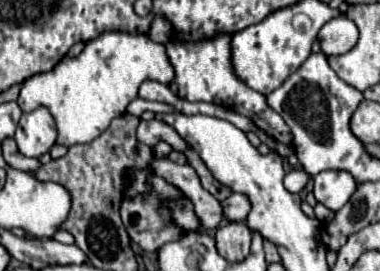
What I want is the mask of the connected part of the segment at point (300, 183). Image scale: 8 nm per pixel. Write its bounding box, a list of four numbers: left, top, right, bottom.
[284,167,310,193]

